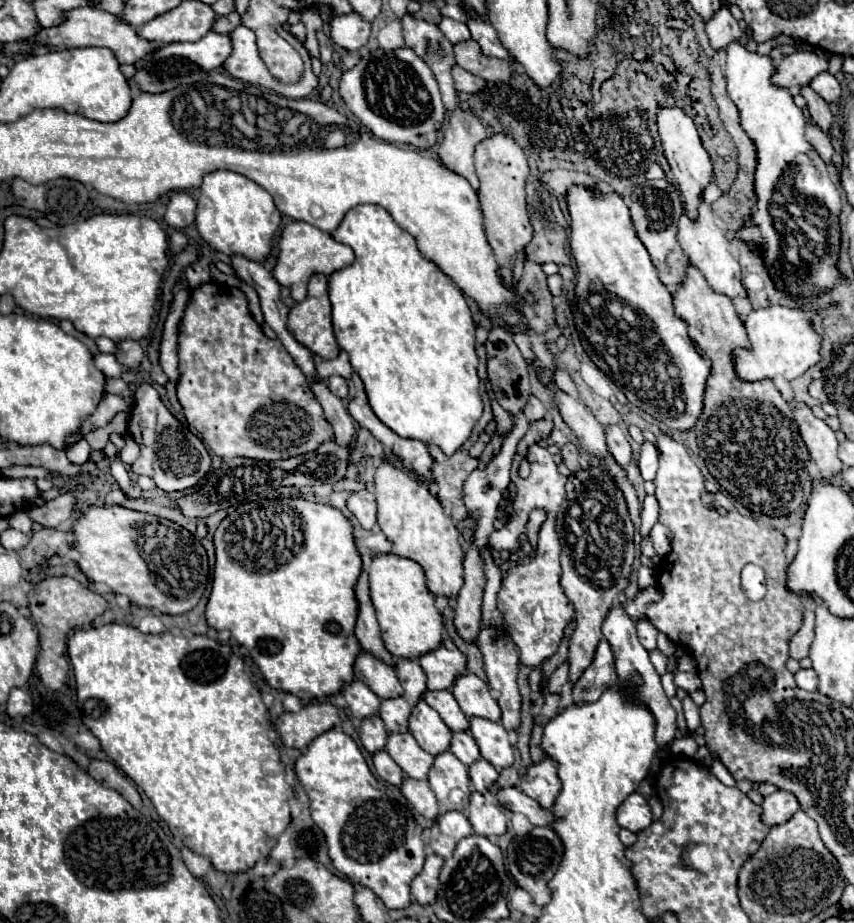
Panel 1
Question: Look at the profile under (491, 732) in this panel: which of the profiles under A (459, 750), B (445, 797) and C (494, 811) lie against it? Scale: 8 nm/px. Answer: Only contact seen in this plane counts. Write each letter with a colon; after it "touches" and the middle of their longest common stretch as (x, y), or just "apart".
A: touches (475, 742)
B: apart
C: apart

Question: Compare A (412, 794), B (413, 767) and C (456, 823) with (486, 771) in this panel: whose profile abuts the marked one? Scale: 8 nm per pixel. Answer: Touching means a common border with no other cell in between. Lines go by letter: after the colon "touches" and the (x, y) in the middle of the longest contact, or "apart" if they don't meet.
A: apart
B: apart
C: apart

